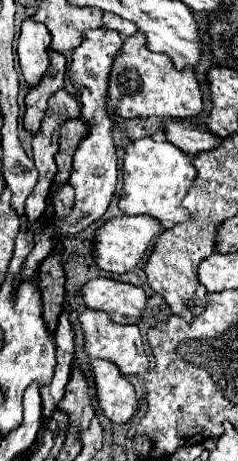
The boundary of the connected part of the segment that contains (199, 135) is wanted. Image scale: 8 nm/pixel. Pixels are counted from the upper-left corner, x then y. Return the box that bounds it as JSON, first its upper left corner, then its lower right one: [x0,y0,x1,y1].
[165,120,221,156]

